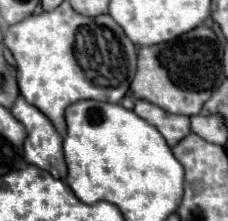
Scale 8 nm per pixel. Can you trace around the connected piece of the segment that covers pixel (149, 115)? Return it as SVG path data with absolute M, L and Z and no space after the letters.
M136 100L136 108L134 112L146 120L148 124L152 124L168 142L168 146L174 146L176 142L180 142L184 136L190 134L190 126L188 126L188 116L178 116L178 114L170 114L150 102L144 100Z

